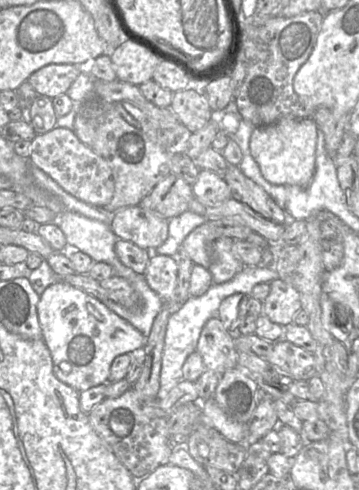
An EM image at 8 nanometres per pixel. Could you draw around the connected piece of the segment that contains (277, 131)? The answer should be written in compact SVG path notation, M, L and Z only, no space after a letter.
M283 117L272 124L254 127L249 147L263 177L276 185L307 186L315 172L317 131L313 117Z

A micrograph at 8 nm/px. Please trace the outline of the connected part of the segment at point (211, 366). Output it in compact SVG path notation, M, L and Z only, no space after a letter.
M217 316L211 317L204 325L196 351L201 355L205 368L219 375L238 366L235 334L229 332Z

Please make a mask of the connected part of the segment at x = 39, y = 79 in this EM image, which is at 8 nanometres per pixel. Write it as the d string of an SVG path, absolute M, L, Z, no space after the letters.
M48 64L33 72L27 82L40 95L54 98L65 94L86 67L75 64Z

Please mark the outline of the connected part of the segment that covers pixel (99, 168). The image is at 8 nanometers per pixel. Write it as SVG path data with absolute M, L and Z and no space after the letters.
M65 127L37 134L30 144L29 161L55 180L66 192L77 199L104 207L114 194L114 172L109 163L82 143L74 131Z

